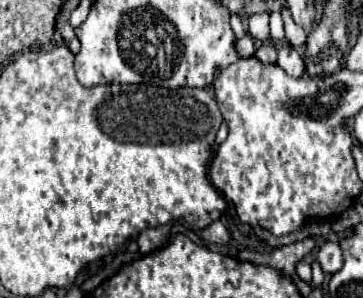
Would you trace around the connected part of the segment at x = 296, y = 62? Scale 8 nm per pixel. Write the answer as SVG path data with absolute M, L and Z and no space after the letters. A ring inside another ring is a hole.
M287 41L279 45L279 59L277 59L277 65L283 67L291 77L301 77L303 71L305 71L305 65L303 65L301 55L299 55Z

